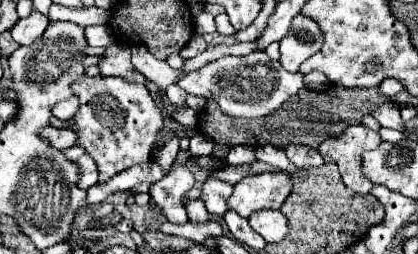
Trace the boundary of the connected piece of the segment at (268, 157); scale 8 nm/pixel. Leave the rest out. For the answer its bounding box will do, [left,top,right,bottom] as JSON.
[255,144,291,170]

